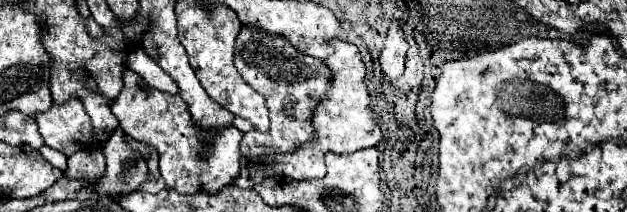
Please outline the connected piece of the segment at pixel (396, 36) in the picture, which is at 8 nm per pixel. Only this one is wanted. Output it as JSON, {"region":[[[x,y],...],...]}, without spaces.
{"region":[[[396,21],[394,25],[390,25],[384,49],[380,53],[380,65],[382,65],[382,71],[384,71],[386,77],[398,79],[404,73],[406,51],[408,51],[408,43],[406,43],[406,39],[402,35],[400,23]]]}

